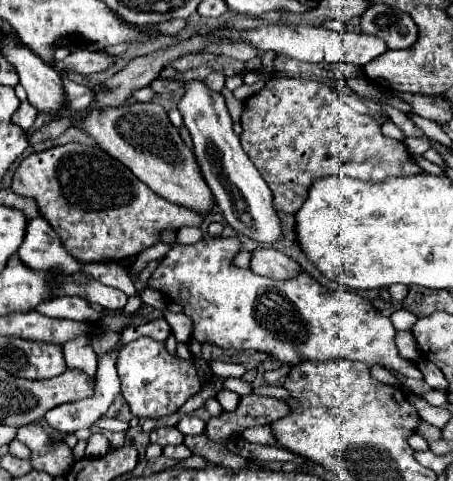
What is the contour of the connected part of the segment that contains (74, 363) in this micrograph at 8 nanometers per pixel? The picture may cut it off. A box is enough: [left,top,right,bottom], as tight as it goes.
[63,339,97,379]

